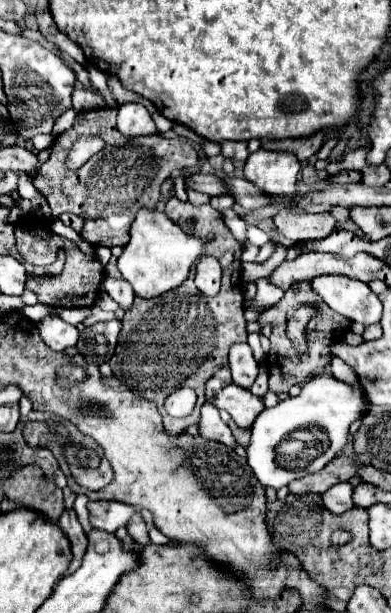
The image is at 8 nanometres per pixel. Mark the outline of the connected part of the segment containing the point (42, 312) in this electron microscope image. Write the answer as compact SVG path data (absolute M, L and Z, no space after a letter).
M37 303L37 305L33 306L24 306L19 312L25 315L29 321L39 323L45 315L49 315L49 307L43 305L43 303Z

